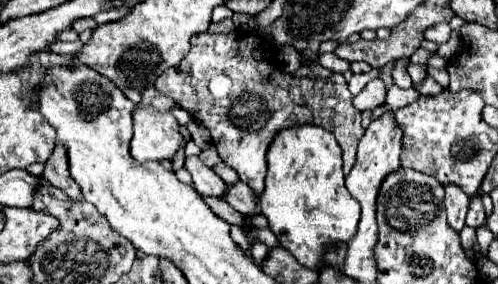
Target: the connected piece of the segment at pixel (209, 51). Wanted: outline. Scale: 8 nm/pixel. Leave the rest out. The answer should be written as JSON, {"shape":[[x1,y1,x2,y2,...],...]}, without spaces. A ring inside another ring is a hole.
{"shape":[[200,32,192,38,192,48,188,56,174,68,164,70,156,78,156,90,162,94,168,94,172,100,176,100,194,120,200,120,210,136,212,144,216,146,220,158,238,172,238,178,248,184,256,198,264,192,264,176,266,176,266,150,274,136,282,128,290,128,296,124,314,124,322,126,324,130,330,130,340,148,342,148,342,160,344,160,344,174,348,174,356,162,356,148,360,138,364,136,362,118,360,112,352,106,352,94,348,90,346,78,342,74,332,74,330,78,322,80,310,80,310,78,292,78,284,70,274,64,274,60,268,56,268,44,260,36,246,36,246,34,214,34,214,32]]}

